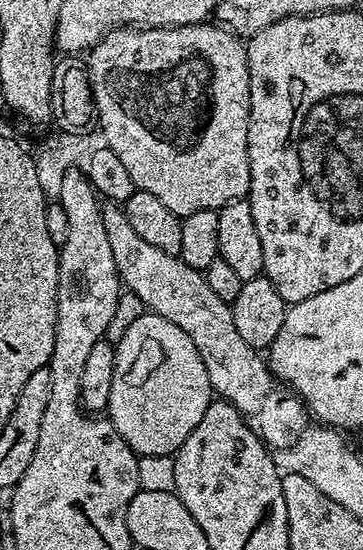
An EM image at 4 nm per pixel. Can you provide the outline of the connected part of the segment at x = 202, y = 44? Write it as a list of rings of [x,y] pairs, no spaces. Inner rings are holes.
[[[205,20],[198,24],[186,24],[185,26],[149,26],[147,28],[137,28],[135,26],[118,26],[115,30],[108,31],[104,37],[99,38],[92,46],[91,50],[86,54],[86,69],[88,79],[92,85],[92,95],[96,101],[96,116],[98,119],[99,133],[104,133],[102,138],[103,145],[108,146],[118,156],[118,160],[122,160],[122,164],[130,171],[130,180],[134,180],[137,190],[145,190],[154,196],[158,196],[158,200],[162,200],[162,204],[166,204],[166,208],[170,208],[170,212],[174,212],[179,218],[190,216],[190,212],[202,212],[203,210],[219,211],[226,204],[238,202],[247,199],[248,189],[250,188],[250,160],[248,159],[248,121],[250,120],[250,72],[248,71],[248,47],[237,35],[231,30],[219,25],[213,24],[211,21]]]

